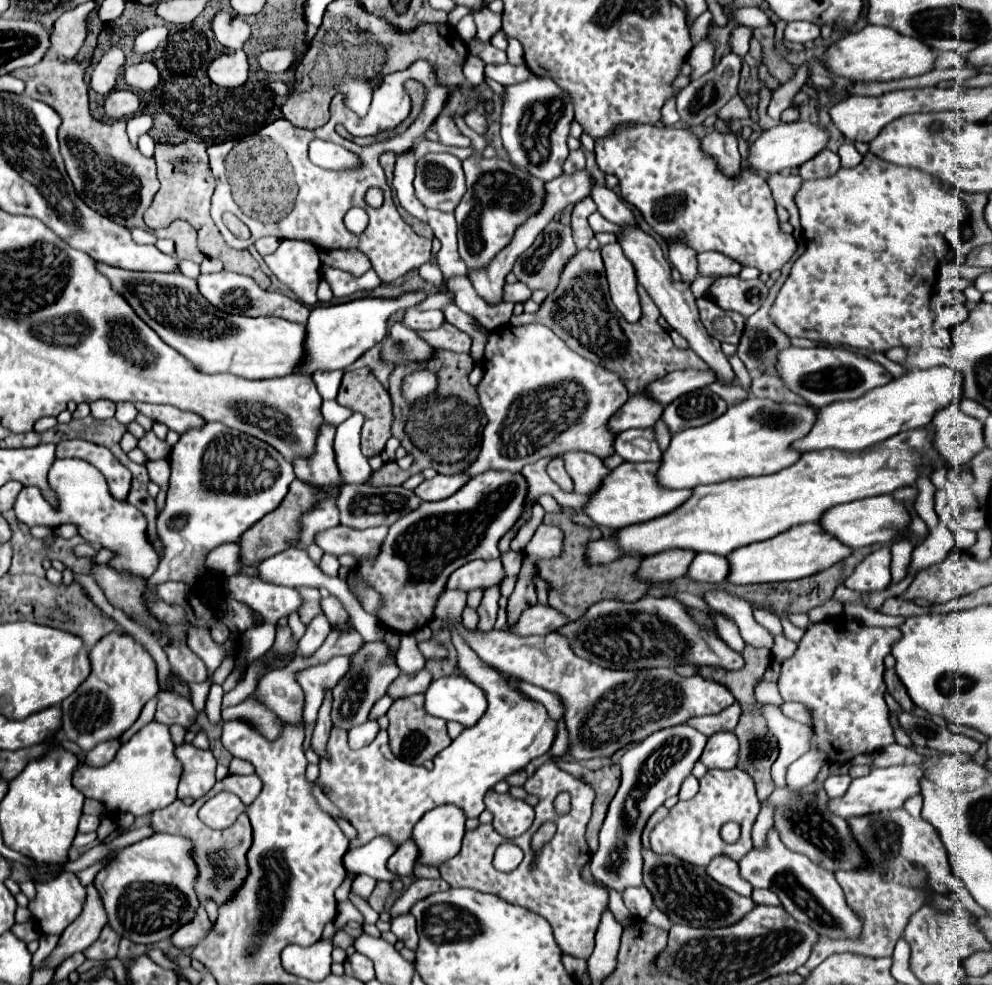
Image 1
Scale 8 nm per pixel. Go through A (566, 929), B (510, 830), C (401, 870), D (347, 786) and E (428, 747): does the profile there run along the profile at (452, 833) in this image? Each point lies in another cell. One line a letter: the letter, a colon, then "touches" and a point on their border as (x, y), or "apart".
A: touches (454, 854)
B: apart
C: touches (416, 850)
D: touches (434, 808)
E: apart

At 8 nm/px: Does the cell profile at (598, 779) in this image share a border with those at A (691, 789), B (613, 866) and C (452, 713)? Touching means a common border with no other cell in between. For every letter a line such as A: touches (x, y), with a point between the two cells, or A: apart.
A: apart
B: touches (607, 809)
C: apart

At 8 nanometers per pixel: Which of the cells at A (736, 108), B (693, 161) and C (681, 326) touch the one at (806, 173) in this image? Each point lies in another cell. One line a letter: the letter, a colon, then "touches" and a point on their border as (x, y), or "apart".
A: apart
B: apart
C: apart

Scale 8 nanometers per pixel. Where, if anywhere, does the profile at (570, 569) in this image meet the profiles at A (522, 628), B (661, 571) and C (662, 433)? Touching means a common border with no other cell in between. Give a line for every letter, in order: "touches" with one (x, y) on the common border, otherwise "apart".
A: touches (562, 613)
B: touches (640, 579)
C: apart

